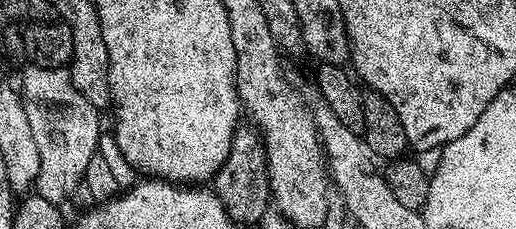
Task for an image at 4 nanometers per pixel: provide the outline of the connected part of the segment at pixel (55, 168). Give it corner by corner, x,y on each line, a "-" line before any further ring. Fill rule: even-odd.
33,65
27,66
27,68
27,71
22,75
20,94
24,113
28,115
28,126
32,129
32,138
36,141
36,150
40,153
40,171
36,191
48,201
61,204
65,195
72,194
77,187
79,189
85,177
88,161
91,160
93,154
99,152
98,115
100,113
97,108
88,105
88,101
84,101
84,97
80,97
80,93
76,93
70,80
69,70
60,67
35,67

